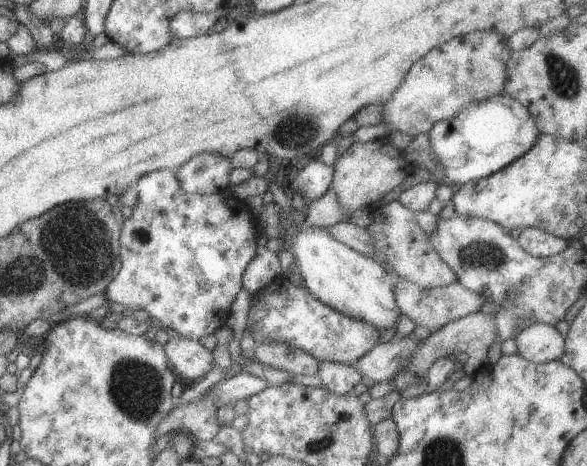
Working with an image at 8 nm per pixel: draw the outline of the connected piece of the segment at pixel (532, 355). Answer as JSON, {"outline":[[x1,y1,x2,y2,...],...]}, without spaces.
{"outline":[[535,323,520,330,514,336,516,353,527,362,546,363,554,361,564,352,564,338,555,327]]}

